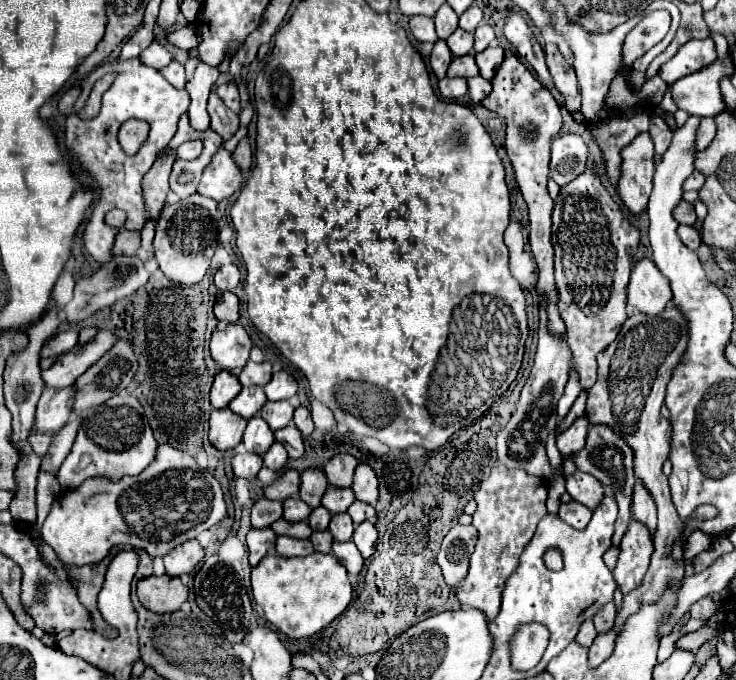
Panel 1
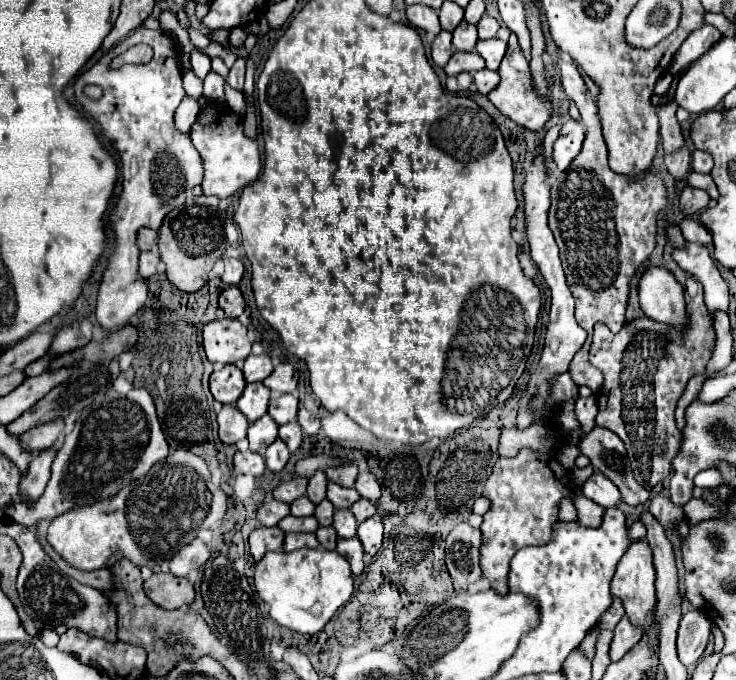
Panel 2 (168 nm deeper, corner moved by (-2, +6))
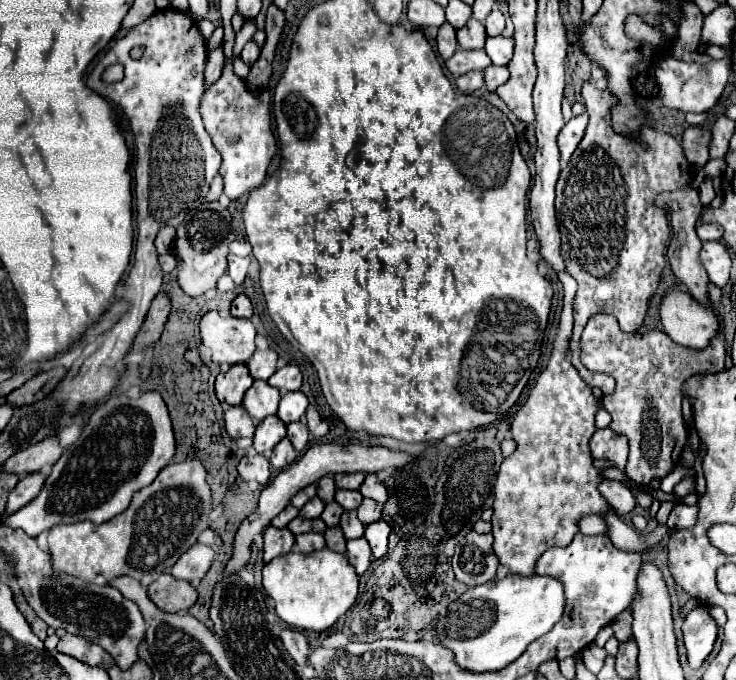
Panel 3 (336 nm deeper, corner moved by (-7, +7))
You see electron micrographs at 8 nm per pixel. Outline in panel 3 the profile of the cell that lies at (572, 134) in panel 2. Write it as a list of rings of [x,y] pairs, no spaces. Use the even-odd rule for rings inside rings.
[[[583,113],[579,117],[573,117],[561,129],[561,133],[559,133],[559,153],[561,153],[563,163],[567,163],[571,159],[573,151],[581,143],[581,139],[585,135],[585,127],[587,127],[587,113]]]

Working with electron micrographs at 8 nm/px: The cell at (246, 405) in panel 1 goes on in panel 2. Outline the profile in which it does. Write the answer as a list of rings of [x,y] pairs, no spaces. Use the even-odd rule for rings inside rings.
[[[254,382],[254,384],[246,384],[236,406],[240,408],[242,414],[246,414],[248,422],[254,422],[266,414],[268,400],[270,400],[270,390],[262,382]]]

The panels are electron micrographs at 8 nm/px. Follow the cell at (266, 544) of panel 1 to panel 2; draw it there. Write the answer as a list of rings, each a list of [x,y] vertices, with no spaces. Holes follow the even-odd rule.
[[[274,526],[274,528],[258,528],[250,534],[250,550],[256,562],[262,560],[262,556],[270,550],[282,550],[284,544],[284,532]]]

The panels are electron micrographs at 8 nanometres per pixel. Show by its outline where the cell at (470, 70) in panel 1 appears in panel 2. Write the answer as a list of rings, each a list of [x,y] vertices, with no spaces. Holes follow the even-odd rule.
[[[454,52],[450,62],[444,66],[444,72],[446,72],[446,76],[456,76],[460,72],[474,74],[480,68],[484,68],[484,60],[480,54],[476,54],[476,52]]]

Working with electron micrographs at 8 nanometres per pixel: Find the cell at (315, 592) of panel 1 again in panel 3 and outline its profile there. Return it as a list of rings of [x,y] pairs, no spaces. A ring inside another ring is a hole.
[[[325,547],[309,555],[293,551],[269,561],[263,567],[263,587],[275,601],[277,615],[287,625],[307,631],[325,631],[355,603],[359,577],[355,567],[347,561],[347,555],[339,557],[339,553]]]

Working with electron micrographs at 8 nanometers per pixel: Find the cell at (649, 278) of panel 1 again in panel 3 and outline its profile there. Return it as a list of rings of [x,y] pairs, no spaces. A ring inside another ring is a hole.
[[[677,285],[665,291],[659,305],[659,321],[675,343],[693,349],[703,349],[719,329],[717,317]]]

